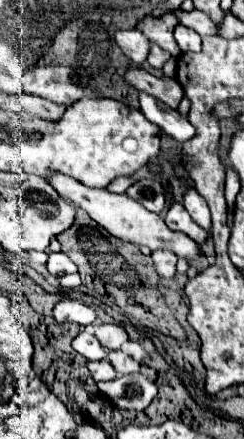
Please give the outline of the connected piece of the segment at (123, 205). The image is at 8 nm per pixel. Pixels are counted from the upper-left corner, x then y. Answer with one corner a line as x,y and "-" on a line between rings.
53,173
53,177
47,177
47,181
53,185
53,189
57,189
57,193
65,201
85,209
93,221
97,221
101,227
105,227
113,237
117,237
121,241
135,243
135,245
141,245
141,247
149,247
151,251
169,249
173,253
177,253
179,259
187,259
187,261
193,261
193,259
201,257
201,249
191,237
187,237
181,231
169,229
161,215
149,213
145,207
141,207
131,197
115,195
115,193
109,193
107,189
93,189
93,187
81,185
81,181
73,179
69,175
63,175
63,173

